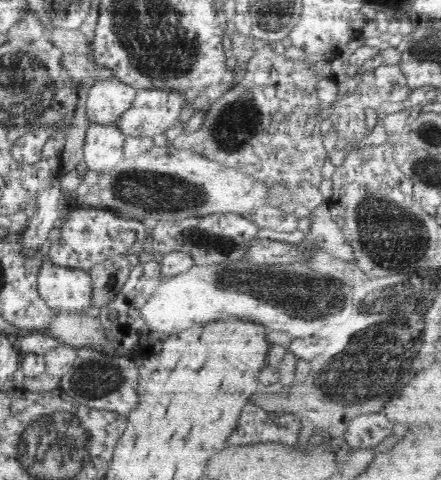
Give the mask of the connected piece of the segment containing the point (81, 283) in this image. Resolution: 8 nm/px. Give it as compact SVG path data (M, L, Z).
M45 250L41 253L41 261L40 261L40 267L39 271L37 272L37 292L39 298L43 301L44 304L46 304L50 309L58 309L60 311L67 311L68 313L80 313L83 312L85 308L88 308L91 304L91 290L92 290L92 285L91 285L91 278L88 273L88 271L82 270L82 269L76 269L76 268L66 268L66 267L61 267L58 265L55 265L54 263L50 262L50 259L42 257L42 254L46 251Z

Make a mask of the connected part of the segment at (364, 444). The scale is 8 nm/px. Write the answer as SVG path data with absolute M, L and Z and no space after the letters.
M349 414L348 428L344 439L354 448L370 448L378 445L381 440L395 428L390 426L389 419L384 414L355 415Z

